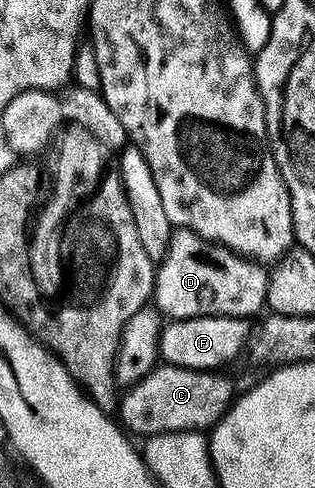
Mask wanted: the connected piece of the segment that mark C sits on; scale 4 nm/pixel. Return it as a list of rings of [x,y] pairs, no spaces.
[[[167,363],[157,364],[156,368],[151,369],[141,381],[123,390],[118,401],[119,424],[129,434],[137,433],[140,439],[147,439],[159,433],[195,433],[211,430],[213,425],[220,422],[221,417],[234,400],[232,381],[228,377],[223,377],[222,374],[223,372],[220,371],[187,369]]]

